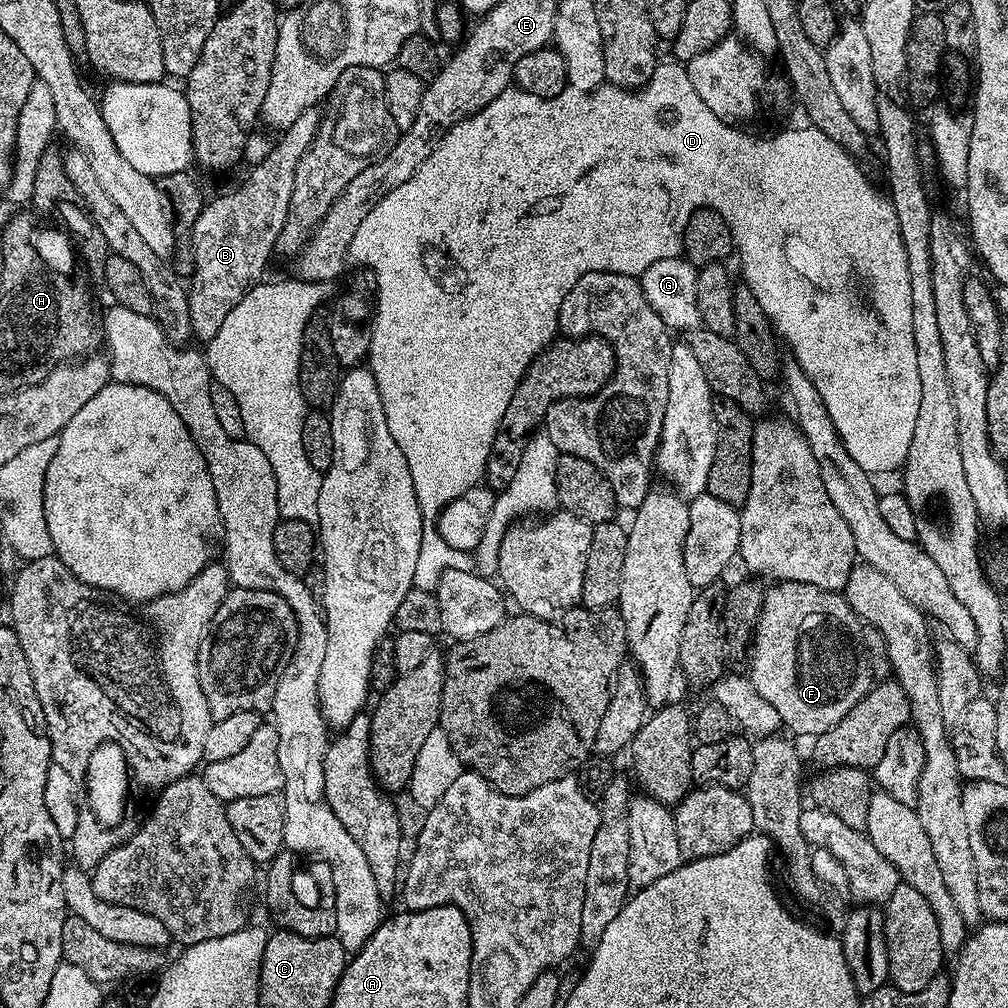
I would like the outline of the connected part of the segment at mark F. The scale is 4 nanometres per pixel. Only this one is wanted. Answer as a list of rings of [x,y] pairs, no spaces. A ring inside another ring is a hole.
[[[789,580],[779,581],[775,585],[773,592],[769,591],[764,597],[764,607],[760,610],[760,618],[756,621],[756,630],[754,633],[754,643],[750,648],[750,657],[752,656],[752,672],[750,671],[751,682],[758,694],[770,702],[780,715],[781,725],[787,727],[792,732],[797,732],[800,736],[809,736],[815,738],[830,730],[830,726],[838,726],[850,710],[865,696],[872,687],[874,687],[874,677],[872,668],[869,664],[869,657],[866,655],[865,643],[862,639],[862,621],[856,615],[856,611],[844,600],[843,595],[838,592],[827,592],[818,590],[818,586],[810,586],[806,582],[790,582]]]

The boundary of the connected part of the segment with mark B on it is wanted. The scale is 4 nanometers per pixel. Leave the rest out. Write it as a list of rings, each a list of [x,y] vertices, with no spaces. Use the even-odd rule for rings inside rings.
[[[319,107],[307,108],[298,114],[298,119],[290,122],[290,126],[279,133],[280,141],[261,158],[260,164],[252,168],[241,188],[234,192],[228,192],[225,196],[216,196],[205,203],[204,209],[198,214],[198,222],[194,222],[192,227],[192,286],[187,289],[189,300],[189,316],[192,323],[192,335],[196,340],[207,342],[218,334],[218,329],[222,327],[222,322],[226,319],[226,314],[248,291],[261,279],[264,267],[268,264],[268,259],[276,252],[276,240],[282,234],[282,226],[286,226],[286,214],[290,210],[290,194],[294,194],[294,178],[296,168],[302,162],[310,142],[318,132],[322,112]]]

